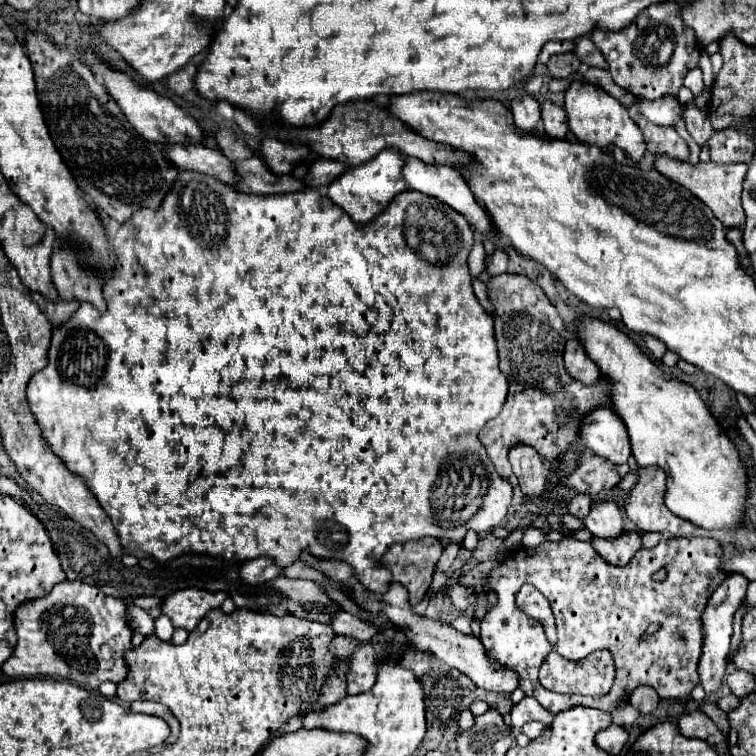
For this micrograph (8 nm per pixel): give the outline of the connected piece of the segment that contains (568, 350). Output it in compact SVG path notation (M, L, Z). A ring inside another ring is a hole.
M568 338L564 348L564 366L568 374L584 386L592 386L600 380L600 368L596 368L596 364L590 360L578 338Z

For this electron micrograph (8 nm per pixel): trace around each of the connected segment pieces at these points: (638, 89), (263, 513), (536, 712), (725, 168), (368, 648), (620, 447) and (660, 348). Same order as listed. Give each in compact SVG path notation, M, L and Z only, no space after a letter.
M660 2L646 8L630 26L622 30L606 32L598 28L590 34L596 48L604 54L610 74L620 88L650 100L666 94L678 94L686 72L696 68L700 62L700 46L696 36L682 24L678 12L680 6L676 2Z
M182 172L178 180L174 182L174 188L170 190L170 196L162 202L162 208L158 212L150 212L148 208L142 208L142 212L134 212L134 216L122 224L118 234L114 236L112 244L118 254L118 264L114 272L105 278L103 294L107 304L107 310L98 316L96 308L90 304L82 304L78 312L68 320L64 326L56 328L52 332L52 346L48 350L48 364L36 372L34 378L30 378L26 396L30 410L42 430L44 440L52 448L52 452L62 460L62 464L76 476L84 478L88 484L90 492L96 496L108 518L112 520L120 542L126 552L130 550L140 550L160 562L172 560L182 554L206 554L206 556L222 556L226 560L252 560L260 556L274 558L274 564L280 568L286 568L294 564L302 552L308 552L320 560L338 560L346 562L348 566L354 568L354 576L374 594L384 594L390 584L392 584L392 572L378 572L378 560L388 552L388 548L394 542L408 542L408 540L424 540L424 538L436 538L440 542L454 542L460 544L464 542L464 536L468 530L474 530L476 534L484 536L492 528L500 526L504 516L508 514L508 506L512 500L512 486L500 486L500 476L494 472L494 464L490 464L490 458L478 438L478 432L484 428L484 424L492 418L496 418L506 402L508 394L508 378L500 372L498 368L498 348L496 348L496 338L494 338L494 318L484 312L480 306L478 298L474 296L472 290L472 276L468 272L466 258L472 248L472 228L470 224L454 212L450 206L442 204L440 200L434 200L432 196L420 194L416 190L406 190L398 194L382 212L382 216L376 216L372 224L356 224L350 220L350 216L332 204L328 196L322 196L318 190L306 190L306 192L296 192L294 196L254 196L254 194L244 194L236 192L232 188L226 188L226 184L218 180L210 180L210 176L202 176L196 172Z
M526 696L522 702L518 702L518 704L512 706L510 716L512 716L512 728L518 730L518 728L522 728L526 722L530 722L530 720L538 720L538 722L542 722L542 724L548 724L554 714L548 712L546 708L542 708L536 698L528 698L528 696Z
M656 156L654 168L662 172L666 178L682 184L688 188L694 196L698 196L702 202L708 204L708 208L714 212L714 216L726 226L726 228L742 228L746 222L746 212L742 208L740 196L742 196L742 184L746 176L746 164L710 164L710 162L698 162L696 166L680 160L670 160L668 156Z
M370 642L360 644L358 652L350 656L350 668L346 674L346 692L358 694L370 690L378 678L378 668L380 662L374 646Z
M598 408L582 422L580 448L592 448L598 456L612 464L628 462L632 448L626 432L626 424L614 412L614 408Z
M644 336L644 344L646 344L646 348L650 350L650 354L652 354L656 360L660 360L660 358L664 356L664 352L668 350L666 344L662 344L662 340L656 340L654 336Z

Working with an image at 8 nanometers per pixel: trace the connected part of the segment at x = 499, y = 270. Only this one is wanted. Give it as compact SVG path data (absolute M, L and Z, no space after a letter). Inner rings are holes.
M496 250L492 256L486 258L486 272L492 276L504 274L508 270L508 254L504 250Z

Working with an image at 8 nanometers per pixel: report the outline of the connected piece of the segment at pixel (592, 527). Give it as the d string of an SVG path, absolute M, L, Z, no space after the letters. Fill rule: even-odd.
M592 502L584 524L596 538L614 538L624 532L622 510L614 502Z

